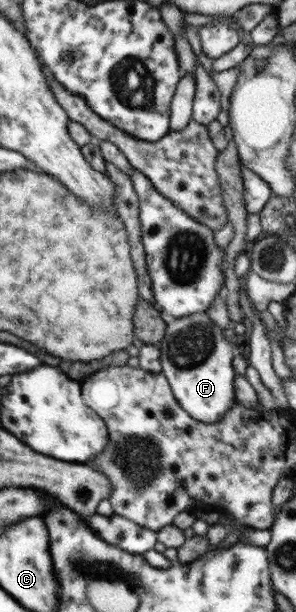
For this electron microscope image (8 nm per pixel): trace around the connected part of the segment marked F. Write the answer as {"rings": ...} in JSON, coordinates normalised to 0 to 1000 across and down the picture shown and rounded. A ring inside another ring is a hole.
{"rings":[[[696,510],[584,518],[564,521],[557,549],[530,564],[541,567],[551,614],[564,618],[611,668],[693,693],[753,685],[797,654],[787,631],[797,611],[780,592],[807,575],[757,547],[753,536],[720,529]]]}

